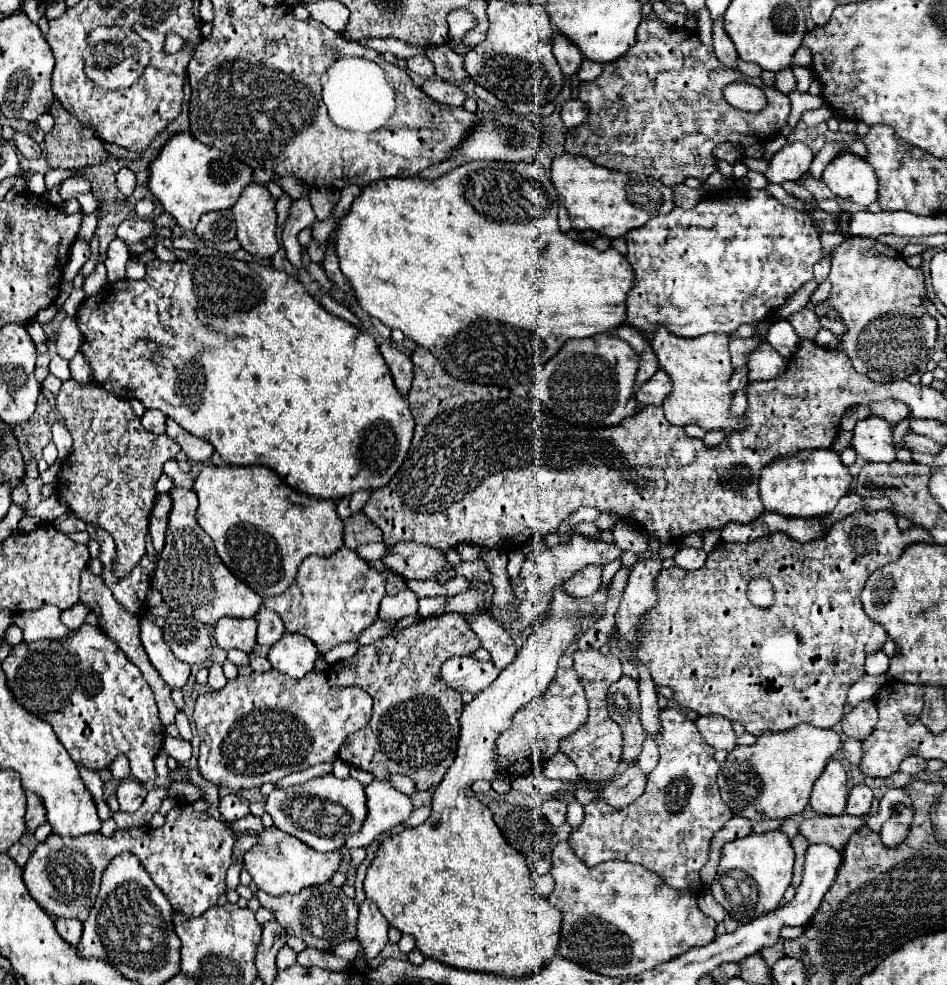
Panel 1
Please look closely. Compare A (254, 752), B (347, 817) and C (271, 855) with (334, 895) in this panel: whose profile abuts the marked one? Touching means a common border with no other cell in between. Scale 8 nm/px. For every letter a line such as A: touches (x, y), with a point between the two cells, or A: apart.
A: apart
B: apart
C: touches (292, 893)

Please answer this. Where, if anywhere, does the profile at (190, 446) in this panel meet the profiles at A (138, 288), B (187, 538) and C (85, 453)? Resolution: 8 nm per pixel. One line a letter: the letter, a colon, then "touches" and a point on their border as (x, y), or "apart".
A: touches (191, 433)
B: apart
C: touches (174, 441)

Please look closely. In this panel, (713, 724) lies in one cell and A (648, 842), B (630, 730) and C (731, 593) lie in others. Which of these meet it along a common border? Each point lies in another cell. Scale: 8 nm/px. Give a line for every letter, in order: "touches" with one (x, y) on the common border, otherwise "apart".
A: touches (701, 734)
B: apart
C: touches (714, 713)

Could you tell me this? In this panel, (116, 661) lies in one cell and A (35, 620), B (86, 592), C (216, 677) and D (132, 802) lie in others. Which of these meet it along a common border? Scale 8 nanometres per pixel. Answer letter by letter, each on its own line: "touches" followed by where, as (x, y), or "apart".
A: touches (47, 638)
B: touches (138, 669)
C: apart
D: touches (139, 781)

